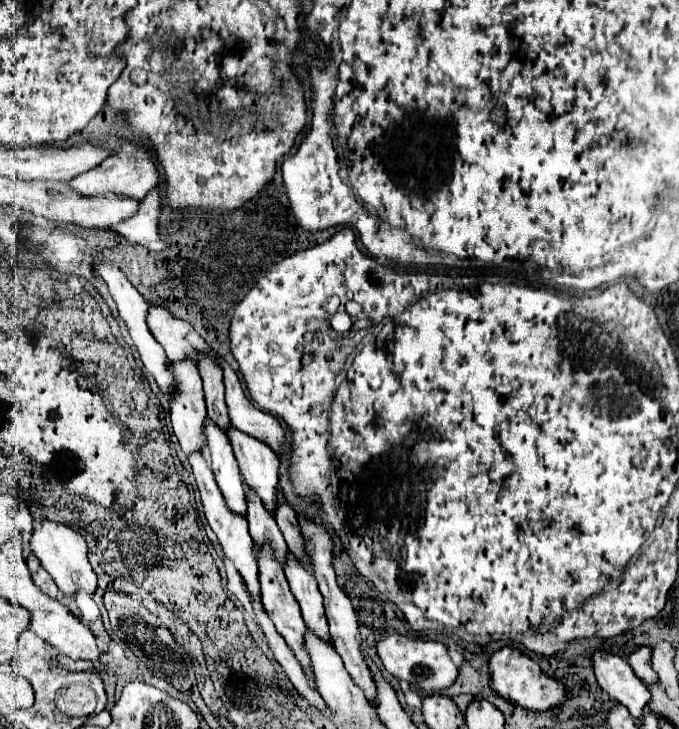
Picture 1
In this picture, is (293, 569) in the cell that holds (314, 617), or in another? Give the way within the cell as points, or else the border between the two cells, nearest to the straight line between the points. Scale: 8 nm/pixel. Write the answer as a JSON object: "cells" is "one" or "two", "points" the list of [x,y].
{"cells":"one","points":[[304,598]]}

